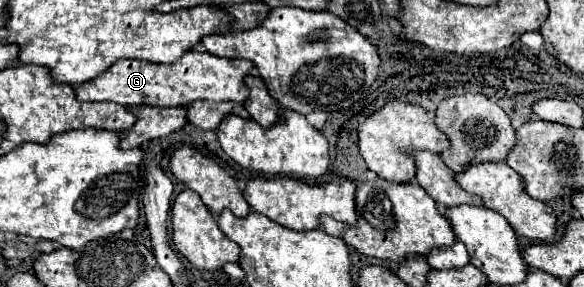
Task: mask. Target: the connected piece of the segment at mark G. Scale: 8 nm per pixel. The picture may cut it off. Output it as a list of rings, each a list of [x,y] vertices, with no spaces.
[[[187,51],[179,61],[171,65],[119,59],[99,77],[81,83],[73,89],[79,101],[113,101],[125,107],[185,107],[197,99],[243,103],[249,95],[249,89],[243,79],[249,75],[251,69],[253,63],[247,59],[223,59],[209,53]]]

